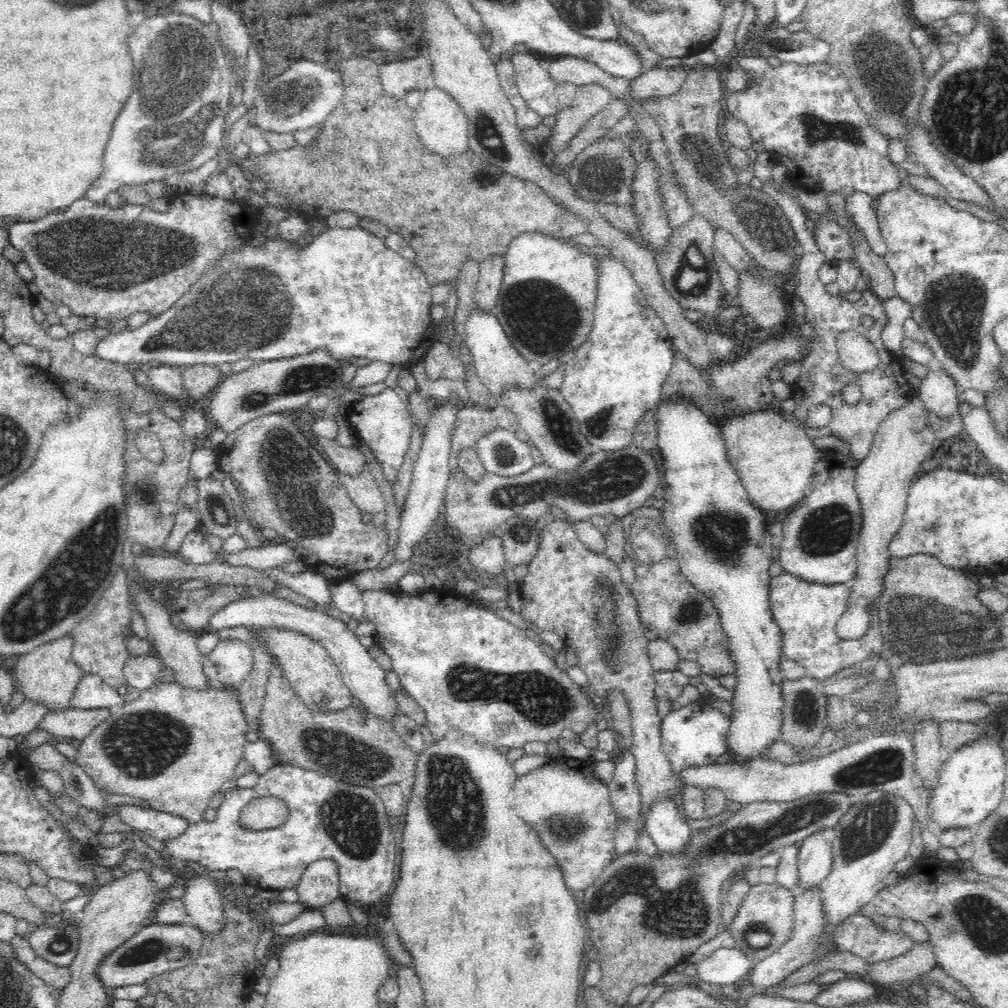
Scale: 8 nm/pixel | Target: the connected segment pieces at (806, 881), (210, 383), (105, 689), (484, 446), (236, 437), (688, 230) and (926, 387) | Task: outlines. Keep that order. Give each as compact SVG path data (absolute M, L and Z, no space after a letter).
M816 831L807 836L797 856L800 892L820 888L824 877L831 871L832 863L831 844L824 838L824 831Z
M212 364L191 365L183 370L183 387L188 391L188 400L204 399L223 381L224 373Z
M84 675L71 698L73 708L80 710L94 710L96 708L113 710L123 702L124 696L118 694L116 688L105 684L105 681L96 675Z
M494 428L492 432L484 434L476 442L476 451L480 459L482 459L487 472L498 476L518 476L518 474L528 472L530 468L540 462L534 447L527 439L525 441L520 440L515 433L503 428Z
M272 412L231 432L218 446L217 470L236 482L239 504L255 527L276 530L277 540L298 547L306 564L324 575L330 583L350 581L359 572L376 569L384 558L388 551L385 524L373 527L372 521L362 521L361 512L348 496L345 487L338 482L333 466L300 433L292 416L294 412Z
M697 214L692 216L686 224L680 224L674 229L667 240L664 252L660 256L655 256L664 286L673 299L682 308L704 312L705 319L716 314L723 305L722 299L725 294L714 261L714 237L715 229L711 222Z
M943 368L929 370L922 380L915 381L919 387L918 397L924 402L927 410L934 412L938 418L948 418L957 412L957 382Z

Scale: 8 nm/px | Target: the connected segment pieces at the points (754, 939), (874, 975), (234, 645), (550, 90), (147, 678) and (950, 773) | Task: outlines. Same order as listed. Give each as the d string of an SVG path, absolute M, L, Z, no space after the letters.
M775 884L752 886L742 900L738 914L734 916L732 924L727 927L736 942L737 948L755 962L768 958L784 946L792 934L792 912L795 895L788 889Z
M928 938L926 942L914 942L902 956L872 963L866 970L866 978L876 986L916 979L937 964L930 941Z
M225 639L203 656L201 664L210 686L238 689L253 670L255 660L248 644L240 640Z
M516 52L509 56L520 94L528 106L540 117L557 115L558 100L555 80L548 74L545 63L527 53Z
M154 654L130 656L124 666L125 683L140 691L148 690L161 680L162 663Z
M997 733L964 748L956 750L952 758L943 763L936 788L930 793L928 816L933 813L931 821L937 822L941 832L951 828L975 829L994 810L1002 800L1004 780L1006 778L1006 758L1000 746L1001 738Z

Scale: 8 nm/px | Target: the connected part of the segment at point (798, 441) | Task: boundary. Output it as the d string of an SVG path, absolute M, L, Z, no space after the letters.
M764 409L730 417L721 427L721 435L728 460L746 486L754 506L778 512L804 498L804 490L810 488L813 468L821 454L804 429L785 420L779 412Z

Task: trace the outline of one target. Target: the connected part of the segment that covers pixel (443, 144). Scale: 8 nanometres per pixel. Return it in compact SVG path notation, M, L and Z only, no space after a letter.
M438 88L428 89L421 94L421 100L414 109L414 123L422 145L438 156L454 156L468 152L469 121L464 109L447 93Z

